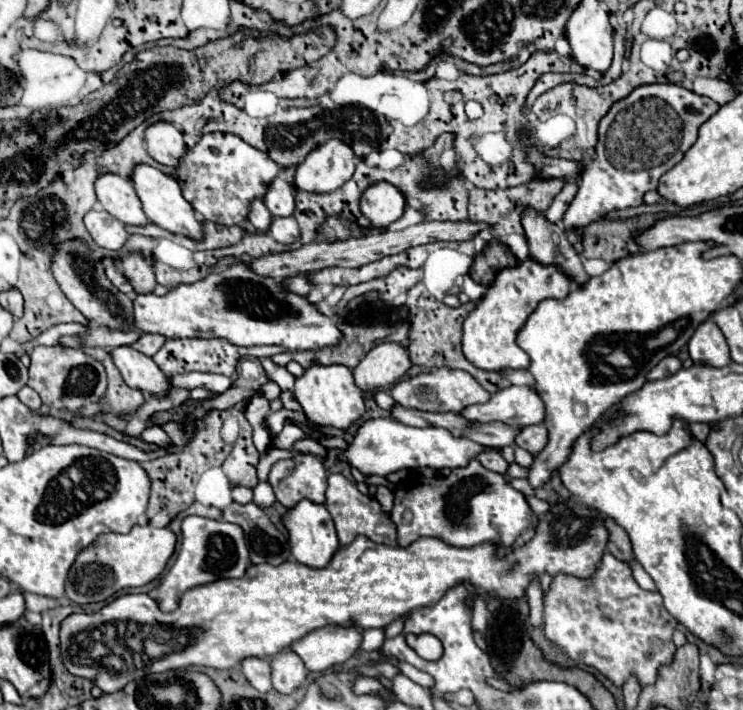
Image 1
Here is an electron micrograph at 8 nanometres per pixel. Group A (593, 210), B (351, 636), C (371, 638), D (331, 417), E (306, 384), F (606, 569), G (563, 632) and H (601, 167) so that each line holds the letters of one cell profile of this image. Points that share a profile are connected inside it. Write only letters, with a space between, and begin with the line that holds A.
A H
B
C
D E
F G

